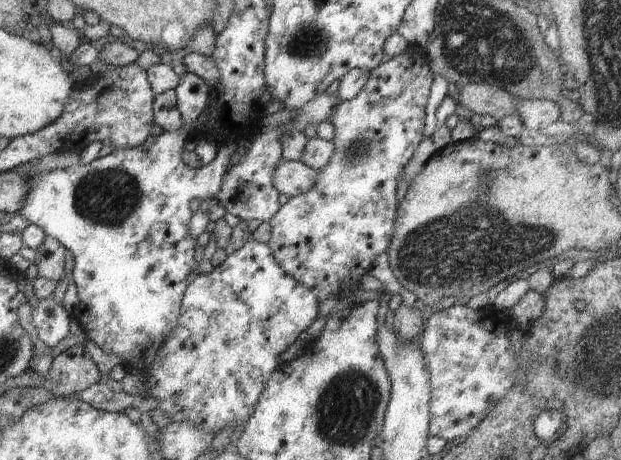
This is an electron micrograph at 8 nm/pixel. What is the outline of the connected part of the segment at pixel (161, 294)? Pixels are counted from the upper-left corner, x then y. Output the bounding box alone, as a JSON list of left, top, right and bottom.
[18,72,251,372]

